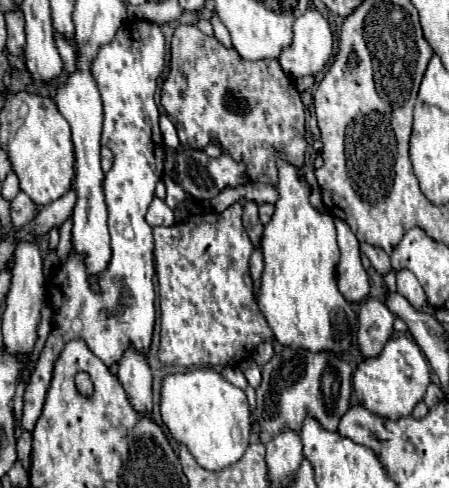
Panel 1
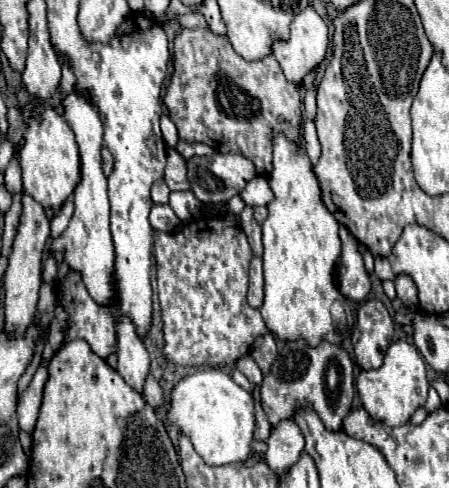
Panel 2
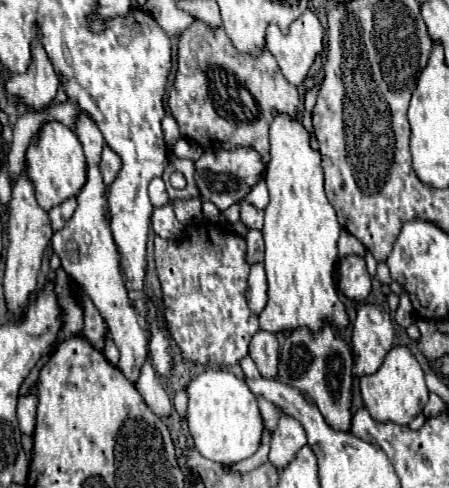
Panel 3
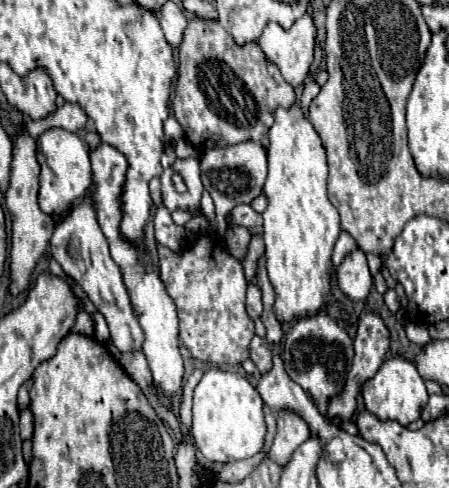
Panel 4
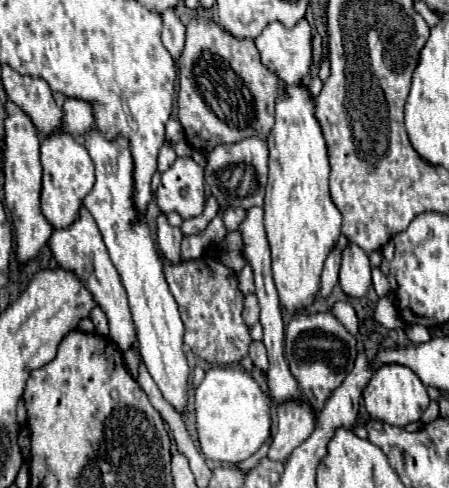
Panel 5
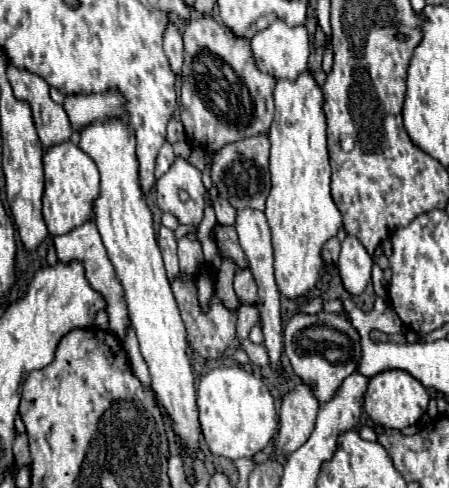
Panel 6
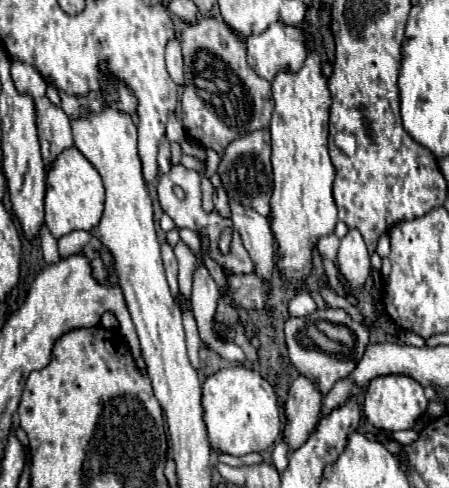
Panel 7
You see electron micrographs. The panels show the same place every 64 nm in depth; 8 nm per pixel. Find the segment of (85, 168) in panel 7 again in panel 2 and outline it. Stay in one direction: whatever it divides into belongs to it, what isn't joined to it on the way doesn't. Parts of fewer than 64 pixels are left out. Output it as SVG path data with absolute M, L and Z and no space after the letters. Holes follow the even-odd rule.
M32 106L22 110L10 108L8 110L10 130L8 136L16 144L20 138L26 138L26 144L20 150L20 166L22 166L22 186L24 190L44 208L58 208L64 204L68 196L72 196L74 188L80 182L80 150L74 138L74 132L66 124L66 120L56 114L50 106L40 108L34 112Z

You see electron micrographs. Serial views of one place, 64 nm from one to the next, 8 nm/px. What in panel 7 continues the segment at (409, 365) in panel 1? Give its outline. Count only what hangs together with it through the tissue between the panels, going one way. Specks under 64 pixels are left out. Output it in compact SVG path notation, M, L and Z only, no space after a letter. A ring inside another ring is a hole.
M380 376L374 378L366 390L364 396L364 416L366 420L378 428L378 430L388 430L388 432L398 432L398 430L410 430L416 420L426 412L428 400L424 396L422 386L408 376Z

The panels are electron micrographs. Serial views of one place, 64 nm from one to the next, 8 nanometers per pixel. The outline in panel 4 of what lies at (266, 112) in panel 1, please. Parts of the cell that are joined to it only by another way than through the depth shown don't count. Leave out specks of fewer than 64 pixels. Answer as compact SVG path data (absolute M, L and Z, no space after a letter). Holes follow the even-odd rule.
M192 18L184 32L180 44L180 66L178 66L178 84L176 96L172 100L174 118L184 128L186 140L198 150L206 152L218 146L230 146L244 140L256 140L262 146L268 144L268 130L274 122L274 110L278 106L288 108L296 100L294 88L280 76L280 70L264 60L264 54L256 42L246 42L238 46L234 38L220 26L218 20Z

